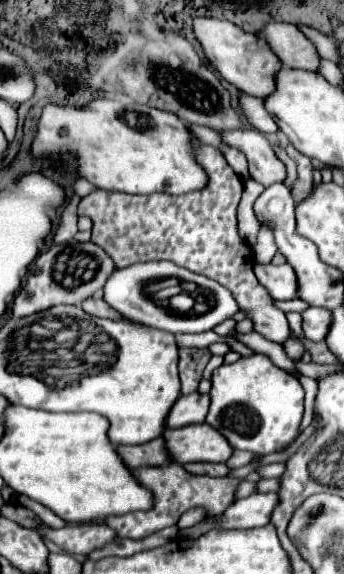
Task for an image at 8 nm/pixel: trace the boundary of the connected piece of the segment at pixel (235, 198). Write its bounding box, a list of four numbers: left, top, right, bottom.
[78,138,290,342]

